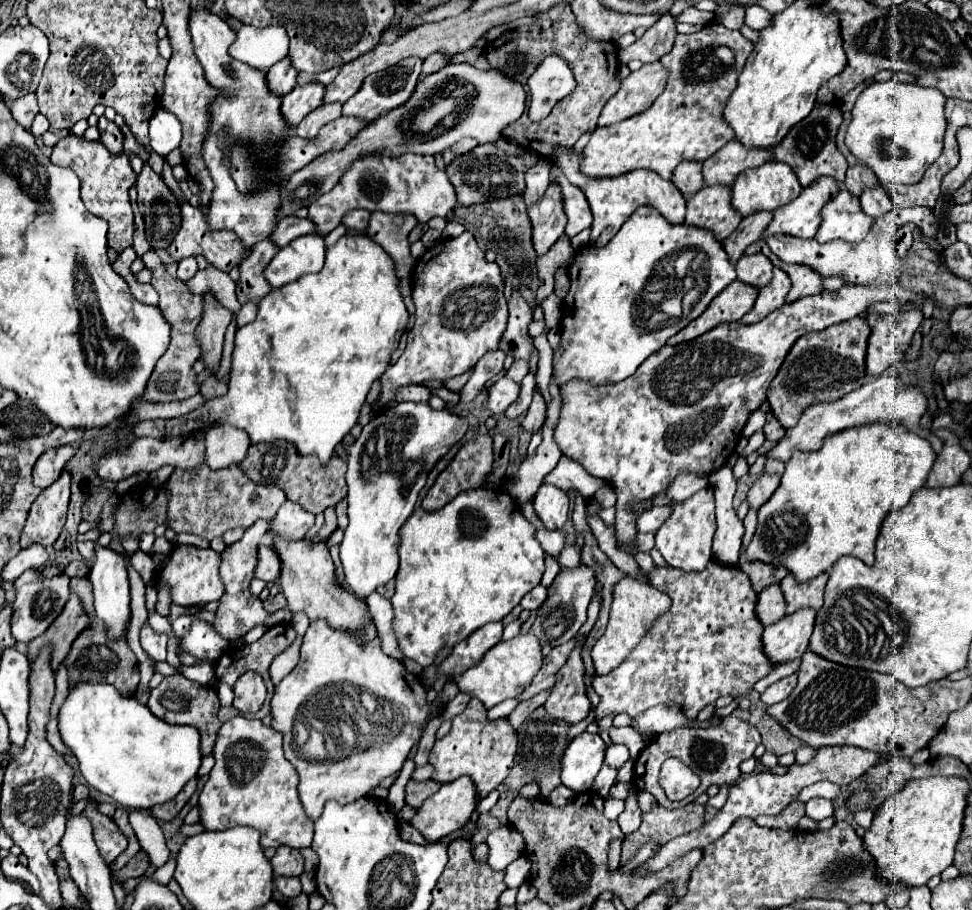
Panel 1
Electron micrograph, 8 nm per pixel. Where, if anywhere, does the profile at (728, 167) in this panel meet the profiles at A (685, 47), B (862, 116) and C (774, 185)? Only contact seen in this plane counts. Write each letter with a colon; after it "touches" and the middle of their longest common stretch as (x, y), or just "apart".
A: touches (718, 150)
B: apart
C: touches (750, 168)

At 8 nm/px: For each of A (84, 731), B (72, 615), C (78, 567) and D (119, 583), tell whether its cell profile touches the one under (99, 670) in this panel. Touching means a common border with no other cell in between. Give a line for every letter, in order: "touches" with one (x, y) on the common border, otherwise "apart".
A: touches (105, 683)
B: touches (83, 630)
C: touches (80, 577)
D: touches (94, 609)

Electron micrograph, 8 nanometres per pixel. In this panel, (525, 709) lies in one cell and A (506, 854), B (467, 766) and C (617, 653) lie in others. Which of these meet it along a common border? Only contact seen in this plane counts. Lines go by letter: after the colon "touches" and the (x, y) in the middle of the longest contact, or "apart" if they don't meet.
A: apart
B: touches (510, 724)
C: apart

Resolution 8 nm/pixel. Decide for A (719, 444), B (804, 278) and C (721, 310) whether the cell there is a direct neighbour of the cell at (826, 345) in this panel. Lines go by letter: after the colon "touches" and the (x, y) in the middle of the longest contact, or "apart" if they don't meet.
A: touches (798, 339)
B: apart
C: apart

